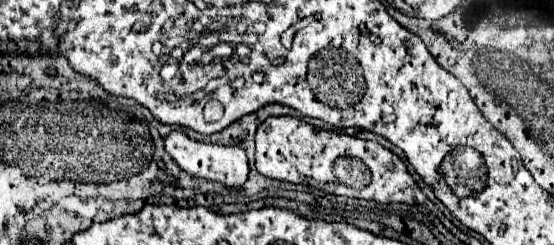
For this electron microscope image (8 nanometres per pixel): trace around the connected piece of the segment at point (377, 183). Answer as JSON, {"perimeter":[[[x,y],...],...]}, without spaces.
{"perimeter":[[[267,117],[257,129],[255,143],[255,167],[265,177],[289,183],[305,183],[307,179],[315,179],[321,183],[333,183],[335,191],[345,197],[383,203],[419,201],[419,205],[427,205],[427,195],[415,183],[405,163],[379,143],[363,141],[337,131],[315,129],[297,117]]]}

